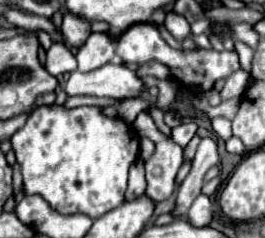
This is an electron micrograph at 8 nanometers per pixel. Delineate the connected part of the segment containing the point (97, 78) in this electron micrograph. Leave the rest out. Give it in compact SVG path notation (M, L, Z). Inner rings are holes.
M105 64L91 72L75 70L67 80L65 92L69 96L87 94L87 96L109 96L109 98L135 98L141 92L147 92L141 76L123 66L123 64Z

